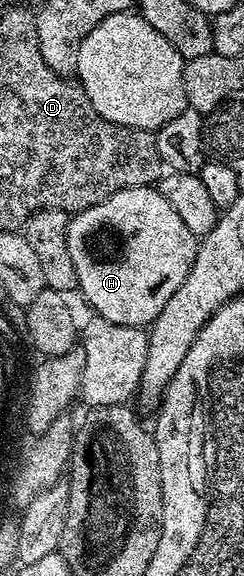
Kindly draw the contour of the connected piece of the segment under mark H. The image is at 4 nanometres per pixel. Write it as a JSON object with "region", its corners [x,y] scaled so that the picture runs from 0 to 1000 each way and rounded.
{"region":[[[631,323],[496,328],[480,335],[463,335],[463,342],[447,342],[365,363],[303,368],[287,375],[275,391],[275,431],[283,432],[283,446],[299,453],[299,467],[316,467],[320,510],[332,509],[357,517],[361,530],[389,538],[385,545],[402,552],[443,554],[480,564],[598,569],[631,561],[635,552],[676,536],[676,528],[693,524],[693,516],[709,516],[709,509],[725,509],[725,502],[742,502],[742,488],[758,488],[758,481],[775,481],[775,467],[791,467],[803,427],[807,411],[791,405],[775,405],[775,396],[762,394],[758,384],[742,384],[742,377],[725,377],[709,356],[693,356],[693,349],[676,349],[676,342],[660,342],[660,335]]]}

